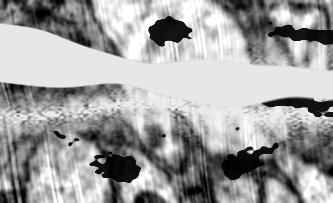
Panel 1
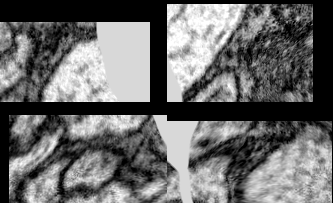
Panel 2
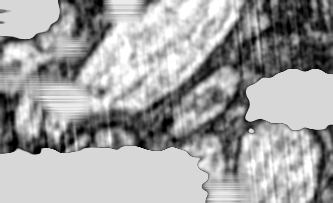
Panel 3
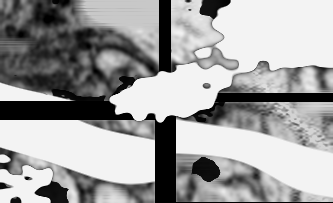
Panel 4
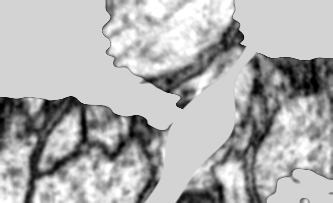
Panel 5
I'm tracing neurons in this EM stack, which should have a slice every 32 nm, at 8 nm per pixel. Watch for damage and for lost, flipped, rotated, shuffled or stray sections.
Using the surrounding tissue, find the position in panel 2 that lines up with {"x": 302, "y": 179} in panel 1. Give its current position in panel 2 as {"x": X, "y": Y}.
{"x": 17, "y": 173}

